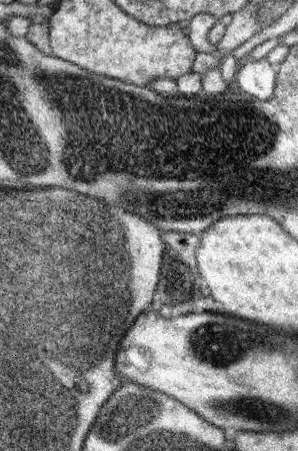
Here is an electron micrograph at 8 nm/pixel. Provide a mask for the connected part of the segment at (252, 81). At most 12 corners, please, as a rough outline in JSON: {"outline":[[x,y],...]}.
{"outline":[[266,58],[238,65],[241,94],[267,101],[277,68]]}

